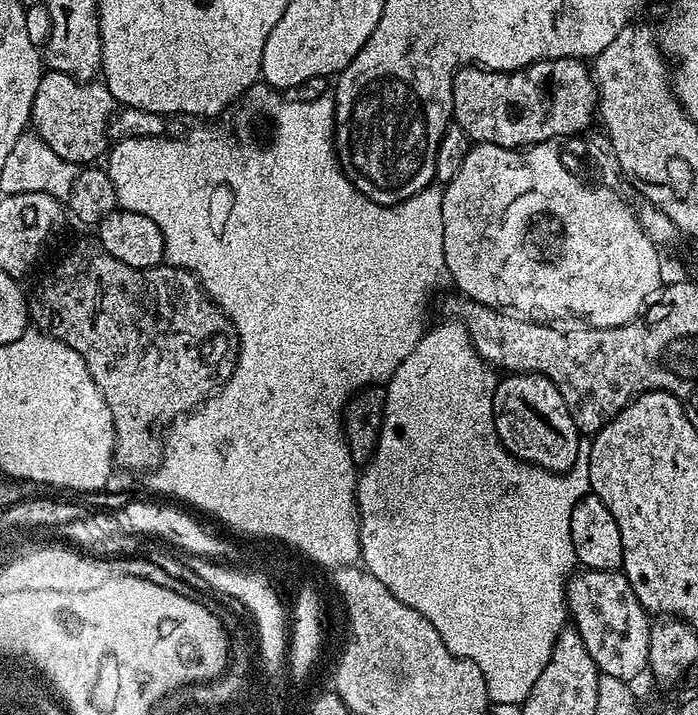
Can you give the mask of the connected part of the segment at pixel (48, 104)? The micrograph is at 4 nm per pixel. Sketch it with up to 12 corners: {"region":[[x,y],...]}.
{"region":[[48,70],[30,124],[58,158],[109,151],[118,101],[103,82]]}

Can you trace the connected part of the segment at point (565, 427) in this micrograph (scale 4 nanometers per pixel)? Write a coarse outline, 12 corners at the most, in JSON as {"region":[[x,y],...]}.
{"region":[[513,372],[490,405],[500,445],[557,474],[581,455],[558,386]]}

